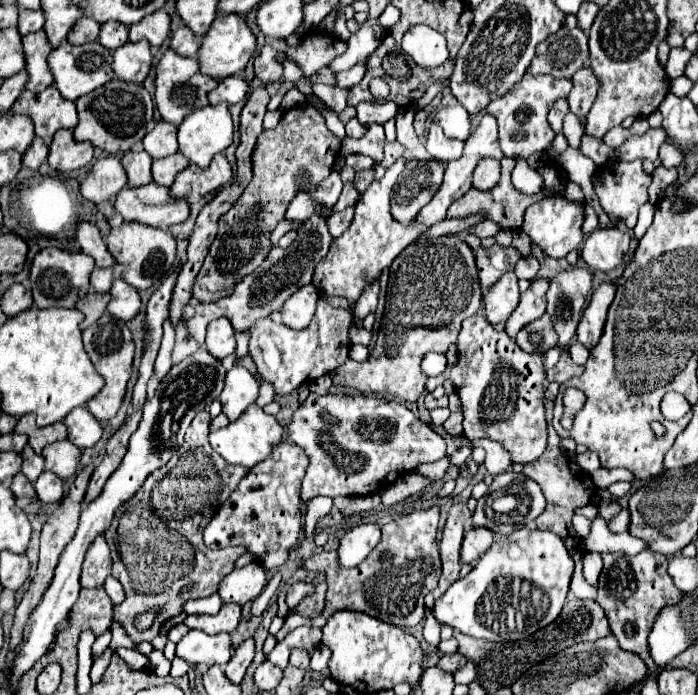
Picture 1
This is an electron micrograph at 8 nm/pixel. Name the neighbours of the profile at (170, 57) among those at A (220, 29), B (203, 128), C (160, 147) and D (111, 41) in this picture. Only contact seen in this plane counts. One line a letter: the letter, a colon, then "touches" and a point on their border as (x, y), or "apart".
A: touches (205, 73)
B: touches (192, 112)
C: touches (171, 123)
D: apart

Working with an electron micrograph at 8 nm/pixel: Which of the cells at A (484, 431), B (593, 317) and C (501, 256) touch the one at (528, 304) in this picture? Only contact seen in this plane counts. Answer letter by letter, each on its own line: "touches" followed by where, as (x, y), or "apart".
A: touches (507, 333)
B: apart
C: apart

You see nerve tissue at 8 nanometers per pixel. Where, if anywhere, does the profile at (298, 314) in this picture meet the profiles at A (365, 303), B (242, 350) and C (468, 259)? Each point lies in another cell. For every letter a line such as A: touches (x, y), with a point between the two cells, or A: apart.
A: apart
B: apart
C: apart

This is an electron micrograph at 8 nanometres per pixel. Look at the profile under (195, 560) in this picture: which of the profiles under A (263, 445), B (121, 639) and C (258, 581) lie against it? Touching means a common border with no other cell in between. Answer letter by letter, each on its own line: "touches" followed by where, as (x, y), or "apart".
A: touches (222, 456)
B: touches (125, 632)
C: touches (224, 578)

